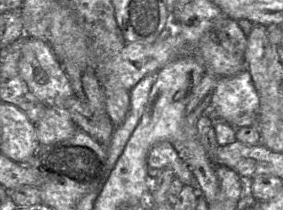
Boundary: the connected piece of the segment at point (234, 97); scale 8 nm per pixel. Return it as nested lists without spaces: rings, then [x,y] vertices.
[[[244,69],[235,76],[219,78],[214,90],[209,113],[216,120],[234,125],[234,120],[244,114],[257,114],[259,95],[250,72]]]

